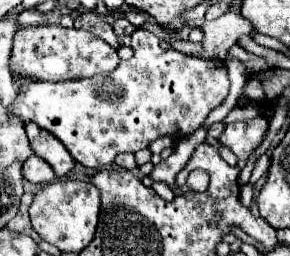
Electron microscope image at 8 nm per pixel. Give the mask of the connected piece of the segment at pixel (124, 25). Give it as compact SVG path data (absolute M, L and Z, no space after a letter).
M120 17L114 19L114 25L112 27L114 27L114 33L116 35L132 35L136 31L136 27L128 19L124 19L124 17L122 19Z

